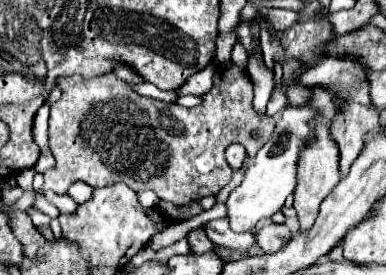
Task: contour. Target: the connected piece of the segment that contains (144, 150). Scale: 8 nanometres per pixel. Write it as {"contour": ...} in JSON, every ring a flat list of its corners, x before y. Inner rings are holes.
{"contour":[[232,63,217,64,213,75,213,89,203,96,199,107,181,107,177,103,163,103,159,99,139,97,125,81,117,81,113,73,83,78,80,75,57,79,61,99,50,107,49,144,57,167,44,173,44,187,35,191,35,196,46,190,65,193,73,181,85,181,93,187,107,187,125,183,133,191,151,189,159,199,173,205,185,205,191,199,217,195,231,181,231,167,225,161,225,149,231,143,241,143,249,157,255,157,259,147,267,143,275,129,275,119,261,117,253,109,253,85,249,83,247,70]]}

